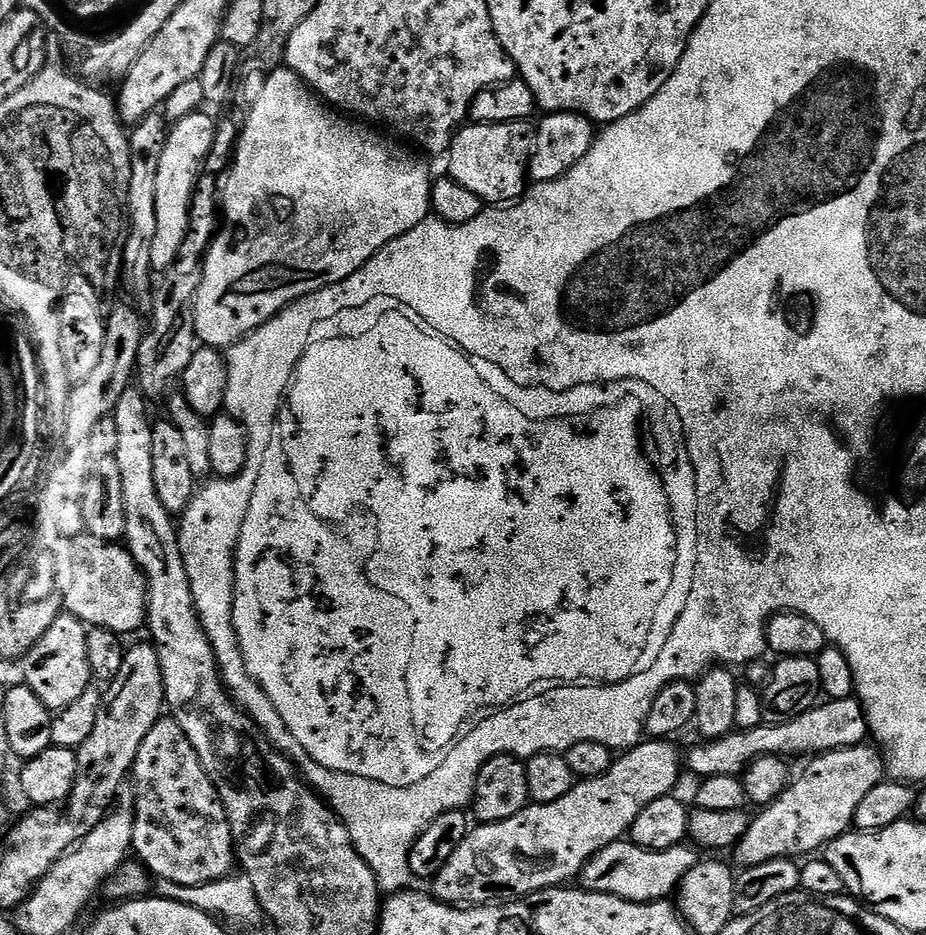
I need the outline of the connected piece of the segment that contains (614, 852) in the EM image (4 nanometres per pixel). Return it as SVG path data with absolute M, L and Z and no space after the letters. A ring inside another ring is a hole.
M627 839L615 840L584 865L582 884L590 892L605 892L635 904L645 904L651 900L671 897L679 889L682 878L690 874L697 859L697 849L687 843L655 852L640 848Z

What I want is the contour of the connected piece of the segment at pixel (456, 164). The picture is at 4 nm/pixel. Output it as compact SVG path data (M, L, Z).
M515 120L509 124L469 123L457 132L446 153L447 175L478 194L488 206L507 206L523 197L529 187L528 164L532 160L534 128Z

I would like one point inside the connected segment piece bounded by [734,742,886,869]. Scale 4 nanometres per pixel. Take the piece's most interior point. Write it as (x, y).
(817, 808)

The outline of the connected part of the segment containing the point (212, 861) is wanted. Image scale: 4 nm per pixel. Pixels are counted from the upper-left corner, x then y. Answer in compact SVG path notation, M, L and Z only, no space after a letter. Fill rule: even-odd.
M160 719L150 730L150 734L142 738L142 746L136 755L134 780L135 776L136 817L132 852L141 856L137 857L148 870L155 877L161 876L161 881L178 886L202 886L233 875L235 868L232 867L237 867L238 864L238 849L224 803L198 758L198 750L190 746L186 730L182 730L176 720Z

